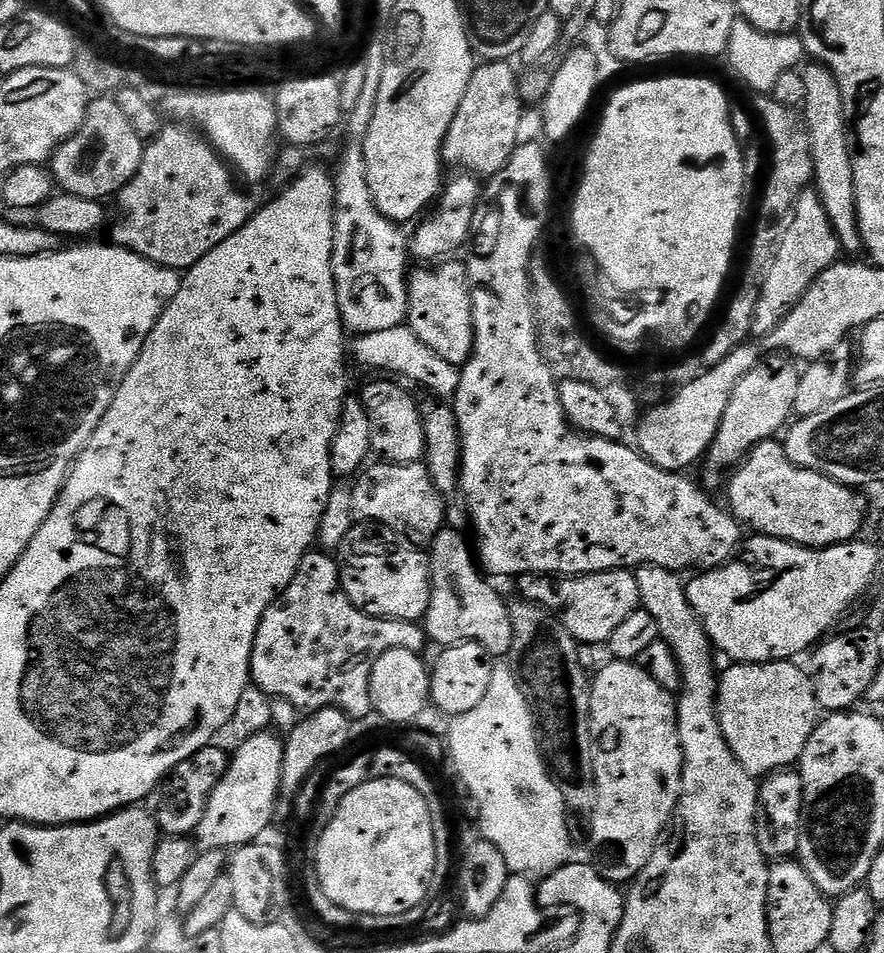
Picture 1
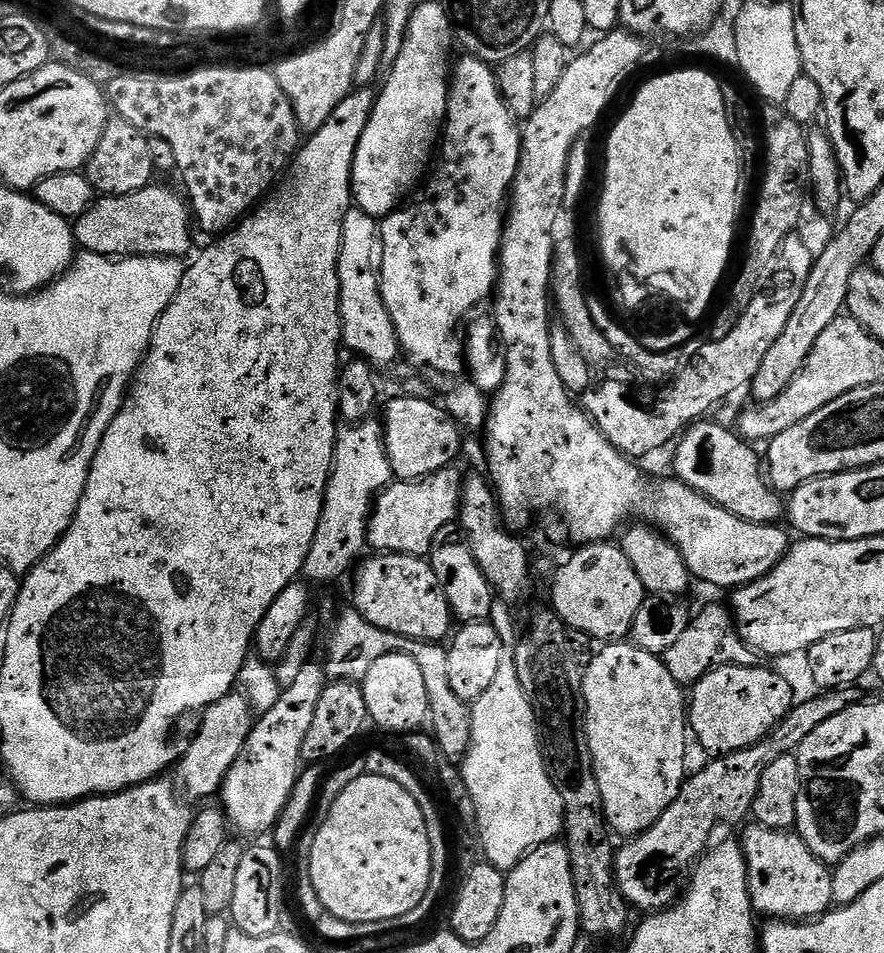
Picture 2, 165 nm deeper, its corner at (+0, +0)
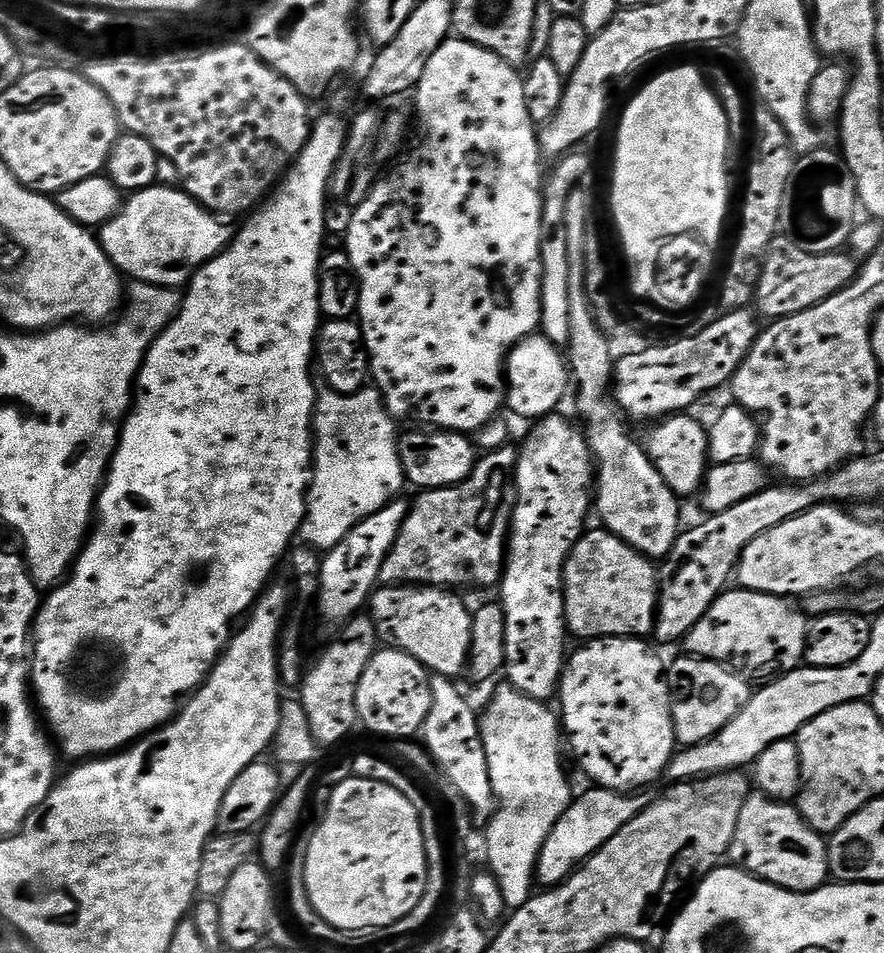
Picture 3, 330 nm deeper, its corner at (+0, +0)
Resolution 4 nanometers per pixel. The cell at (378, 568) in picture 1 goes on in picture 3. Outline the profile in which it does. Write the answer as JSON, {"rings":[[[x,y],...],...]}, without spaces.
{"rings":[[[431,586],[377,587],[372,593],[370,615],[372,624],[376,627],[379,643],[410,654],[423,668],[427,668],[429,673],[449,678],[459,677],[459,672],[463,673],[468,667],[472,641],[472,612],[456,596],[459,595],[455,591]]]}

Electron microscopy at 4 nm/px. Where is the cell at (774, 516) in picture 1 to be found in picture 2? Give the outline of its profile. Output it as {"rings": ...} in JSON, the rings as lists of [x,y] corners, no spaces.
{"rings":[[[697,422],[679,437],[675,445],[675,479],[701,492],[708,500],[722,506],[730,514],[755,524],[775,524],[782,516],[782,496],[771,487],[762,467],[762,456],[751,443],[740,439],[731,427]]]}

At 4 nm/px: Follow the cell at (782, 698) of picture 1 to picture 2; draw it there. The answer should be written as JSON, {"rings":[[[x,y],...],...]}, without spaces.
{"rings":[[[724,664],[712,672],[707,672],[697,684],[691,685],[690,699],[686,704],[691,735],[695,743],[696,740],[700,743],[701,750],[709,752],[707,755],[712,758],[729,756],[766,738],[766,734],[770,734],[770,730],[774,730],[774,726],[778,726],[782,718],[786,718],[793,706],[792,688],[788,685],[786,677],[779,676],[763,666],[743,668],[733,664]]]}

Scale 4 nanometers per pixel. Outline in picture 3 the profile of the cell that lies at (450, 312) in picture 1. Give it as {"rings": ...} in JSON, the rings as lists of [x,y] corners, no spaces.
{"rings":[[[543,334],[528,336],[516,344],[506,365],[506,408],[527,422],[553,415],[570,388],[570,369],[565,353]]]}

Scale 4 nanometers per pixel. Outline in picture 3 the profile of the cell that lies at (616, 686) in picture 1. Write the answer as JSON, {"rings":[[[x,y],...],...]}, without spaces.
{"rings":[[[611,636],[601,640],[589,640],[581,643],[580,649],[576,653],[567,657],[564,665],[564,674],[560,677],[558,689],[558,701],[560,700],[559,715],[562,717],[562,728],[565,733],[572,735],[572,752],[576,755],[576,760],[580,763],[580,768],[592,779],[593,785],[601,788],[608,788],[612,792],[635,793],[637,790],[644,790],[647,784],[655,782],[659,776],[663,777],[668,770],[668,764],[678,751],[676,735],[674,734],[674,722],[672,721],[672,694],[668,691],[668,678],[666,675],[665,661],[660,661],[650,649],[645,641],[631,636]]]}

